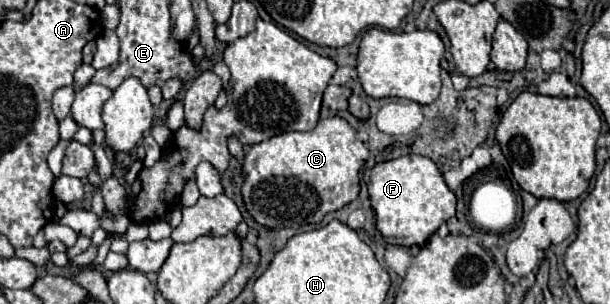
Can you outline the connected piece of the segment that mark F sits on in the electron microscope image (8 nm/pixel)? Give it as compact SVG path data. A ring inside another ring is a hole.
M417 154L401 156L389 162L381 162L371 170L365 170L363 180L369 190L369 200L375 212L377 228L393 244L423 246L431 234L437 232L441 222L456 215L457 198L447 188L443 174L433 160Z

